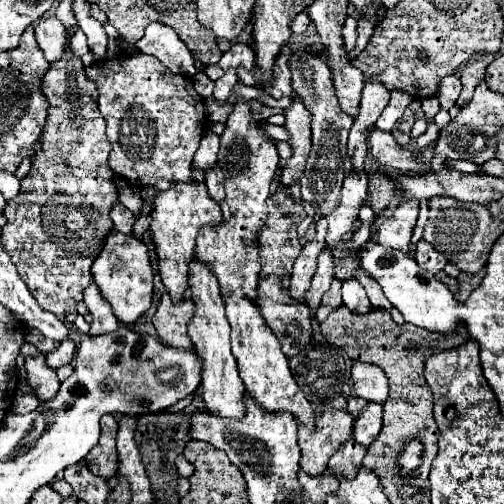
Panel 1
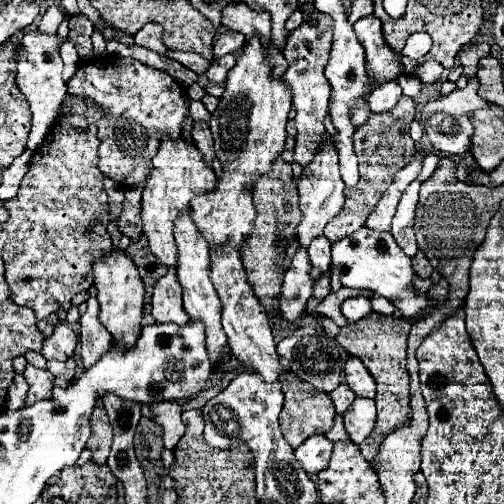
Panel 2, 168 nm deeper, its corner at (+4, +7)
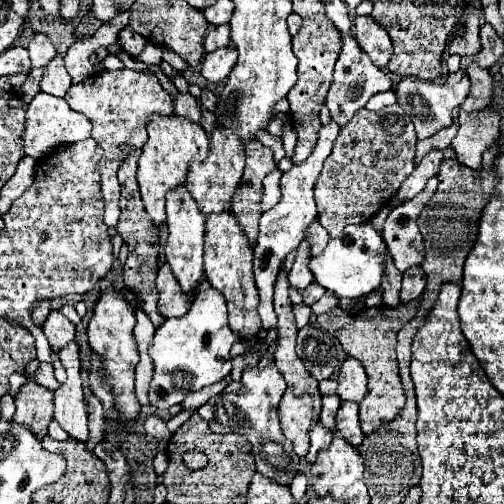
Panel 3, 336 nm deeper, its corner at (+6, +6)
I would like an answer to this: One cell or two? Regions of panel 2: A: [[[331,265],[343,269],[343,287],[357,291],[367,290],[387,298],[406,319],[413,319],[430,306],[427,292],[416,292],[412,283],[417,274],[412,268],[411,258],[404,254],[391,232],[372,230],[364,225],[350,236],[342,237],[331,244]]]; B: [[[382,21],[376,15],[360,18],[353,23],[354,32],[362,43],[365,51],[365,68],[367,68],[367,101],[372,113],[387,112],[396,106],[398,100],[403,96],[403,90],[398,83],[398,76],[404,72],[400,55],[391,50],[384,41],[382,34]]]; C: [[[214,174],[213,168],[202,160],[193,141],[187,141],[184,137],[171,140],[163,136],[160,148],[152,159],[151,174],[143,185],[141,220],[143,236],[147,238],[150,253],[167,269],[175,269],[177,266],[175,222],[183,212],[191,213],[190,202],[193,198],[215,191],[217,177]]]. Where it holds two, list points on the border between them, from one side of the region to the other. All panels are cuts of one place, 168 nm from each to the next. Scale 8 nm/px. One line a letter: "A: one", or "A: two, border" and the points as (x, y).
A: one
B: two, border (396, 79), (389, 79), (381, 83), (367, 95)
C: one

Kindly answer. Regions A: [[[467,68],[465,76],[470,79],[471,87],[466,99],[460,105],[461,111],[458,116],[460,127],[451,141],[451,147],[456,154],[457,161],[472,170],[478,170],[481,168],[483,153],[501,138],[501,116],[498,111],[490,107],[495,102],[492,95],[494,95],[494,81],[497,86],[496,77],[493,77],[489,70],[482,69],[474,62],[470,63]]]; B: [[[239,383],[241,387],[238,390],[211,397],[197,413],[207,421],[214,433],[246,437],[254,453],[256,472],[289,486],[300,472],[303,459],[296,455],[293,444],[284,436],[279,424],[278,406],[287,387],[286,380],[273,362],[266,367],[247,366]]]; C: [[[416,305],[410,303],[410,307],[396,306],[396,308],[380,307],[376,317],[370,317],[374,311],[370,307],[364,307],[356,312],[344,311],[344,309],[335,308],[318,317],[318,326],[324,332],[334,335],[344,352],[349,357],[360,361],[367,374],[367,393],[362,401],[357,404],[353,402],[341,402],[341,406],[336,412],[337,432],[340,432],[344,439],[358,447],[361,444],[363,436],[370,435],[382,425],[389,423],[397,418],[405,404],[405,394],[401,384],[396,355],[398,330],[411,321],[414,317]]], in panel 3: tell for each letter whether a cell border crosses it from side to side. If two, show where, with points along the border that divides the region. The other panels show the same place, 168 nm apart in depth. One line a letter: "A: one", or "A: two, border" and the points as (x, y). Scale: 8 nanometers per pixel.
A: two, border (489, 107), (475, 111), (461, 110)
B: one
C: two, border (359, 404), (359, 427), (363, 435)

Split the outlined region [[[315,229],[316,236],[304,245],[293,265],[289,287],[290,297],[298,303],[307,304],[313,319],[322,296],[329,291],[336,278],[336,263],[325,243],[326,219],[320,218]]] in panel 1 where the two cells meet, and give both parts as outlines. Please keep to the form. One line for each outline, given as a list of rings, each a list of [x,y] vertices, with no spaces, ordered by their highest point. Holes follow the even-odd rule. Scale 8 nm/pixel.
[[[320,218],[316,223],[315,229],[316,236],[301,249],[300,255],[298,255],[293,265],[292,275],[290,276],[290,297],[302,304],[307,304],[306,295],[317,269],[317,255],[319,251],[327,248],[327,243],[325,243],[328,229],[326,219]]]
[[[324,248],[319,251],[316,259],[317,269],[306,295],[307,306],[311,311],[311,318],[315,318],[316,310],[320,305],[322,296],[329,291],[333,279],[336,278],[335,261],[330,250]]]

